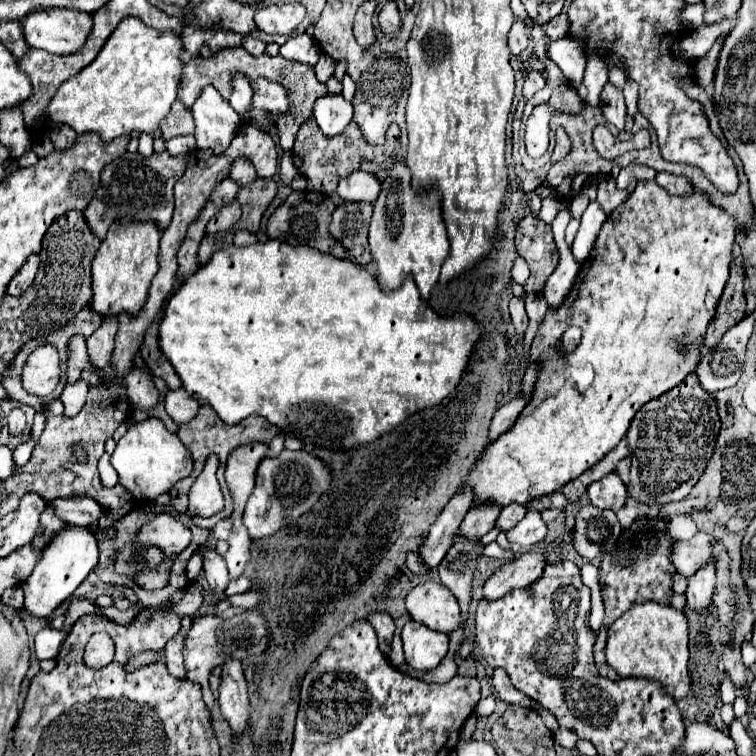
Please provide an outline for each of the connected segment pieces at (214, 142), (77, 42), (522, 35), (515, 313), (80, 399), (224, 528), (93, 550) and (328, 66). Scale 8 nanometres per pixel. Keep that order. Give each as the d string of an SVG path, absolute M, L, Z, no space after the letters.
M206 87L192 107L196 121L196 147L210 149L214 155L222 155L232 143L240 127L238 113L220 97L216 89Z
M44 9L24 17L24 37L30 47L72 55L82 49L92 31L92 15L76 9Z
M516 21L508 33L508 49L512 57L518 57L528 45L528 29L522 21Z
M520 297L510 299L510 317L512 317L516 331L524 333L526 327L528 327L528 317L526 317L526 311L524 311L524 301Z
M78 379L76 383L72 385L66 385L62 395L60 395L60 401L64 403L64 415L66 417L74 417L80 413L80 409L84 407L86 403L86 395L88 395L88 383L84 379Z
M226 517L226 519L218 521L218 523L208 531L208 533L210 533L210 537L208 537L208 539L224 539L224 537L230 533L230 527L232 527L230 517Z
M66 525L60 529L46 545L34 565L32 575L22 585L24 589L24 607L34 617L48 617L64 599L68 599L74 589L88 577L88 573L98 565L98 541L90 527Z
M320 55L318 63L316 63L316 67L314 67L314 69L316 69L316 79L320 79L320 83L326 83L326 81L332 77L334 67L336 67L336 63L334 63L330 57Z

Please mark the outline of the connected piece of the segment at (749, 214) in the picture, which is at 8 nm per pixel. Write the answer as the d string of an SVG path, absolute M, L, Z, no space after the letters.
M738 167L738 177L740 177L740 187L738 187L738 191L734 195L722 195L714 187L696 187L696 189L702 191L702 193L706 193L708 199L716 207L720 207L728 215L732 215L738 229L744 229L746 223L748 223L748 219L754 217L754 209L752 209L752 203L750 203L748 181L746 181L746 175L742 173L742 167Z

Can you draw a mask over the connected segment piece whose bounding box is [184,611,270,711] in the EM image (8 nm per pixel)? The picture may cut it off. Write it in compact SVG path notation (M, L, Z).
M244 611L238 613L228 621L224 621L218 615L204 615L194 619L194 625L186 637L186 645L184 645L184 657L186 657L186 671L188 671L188 679L194 683L200 683L204 688L204 702L209 711L215 703L213 693L209 686L210 671L214 667L222 667L226 659L246 659L250 655L262 655L268 649L268 641L270 633L266 627L266 617L262 613L256 611Z

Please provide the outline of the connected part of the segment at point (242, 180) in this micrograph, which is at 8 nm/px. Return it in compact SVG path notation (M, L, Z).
M238 159L234 165L232 165L232 171L230 171L230 179L234 179L238 185L248 185L256 179L256 173L254 173L254 167L250 161L246 159Z

